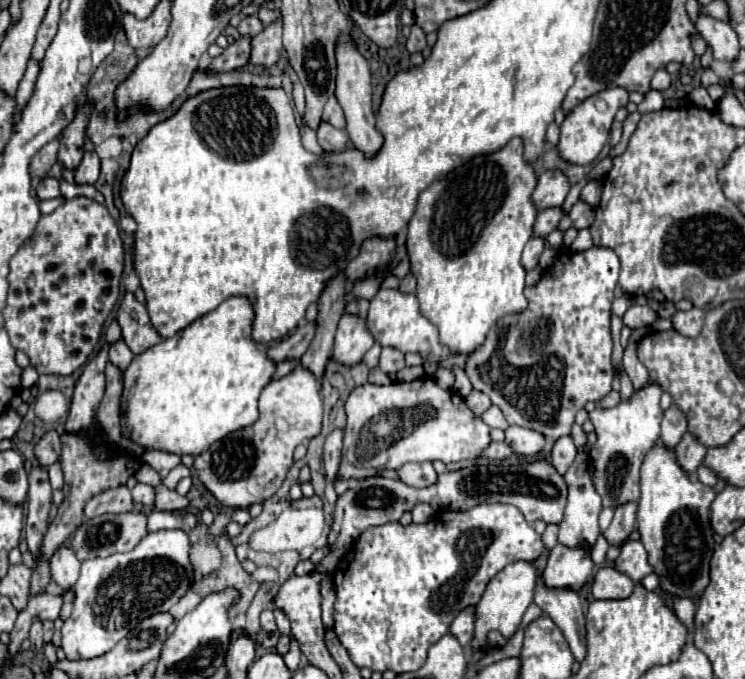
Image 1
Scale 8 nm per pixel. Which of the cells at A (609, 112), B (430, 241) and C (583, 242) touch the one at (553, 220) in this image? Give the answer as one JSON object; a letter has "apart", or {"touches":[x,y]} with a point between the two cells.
{"A":"apart","B":{"touches":[534,222]},"C":"apart"}

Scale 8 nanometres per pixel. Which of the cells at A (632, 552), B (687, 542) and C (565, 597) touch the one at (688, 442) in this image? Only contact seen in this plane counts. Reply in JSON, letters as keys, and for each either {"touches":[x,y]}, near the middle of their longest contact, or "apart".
{"A":"apart","B":{"touches":[680,464]},"C":"apart"}

